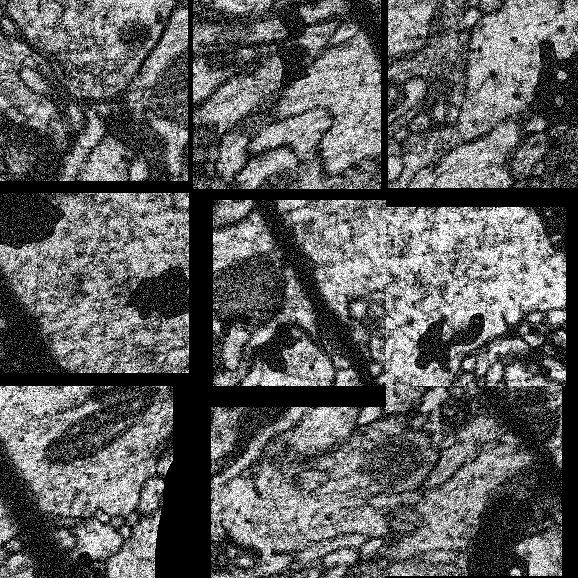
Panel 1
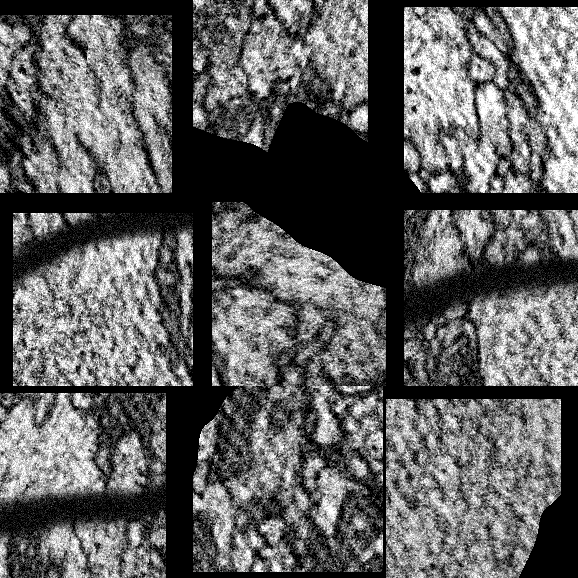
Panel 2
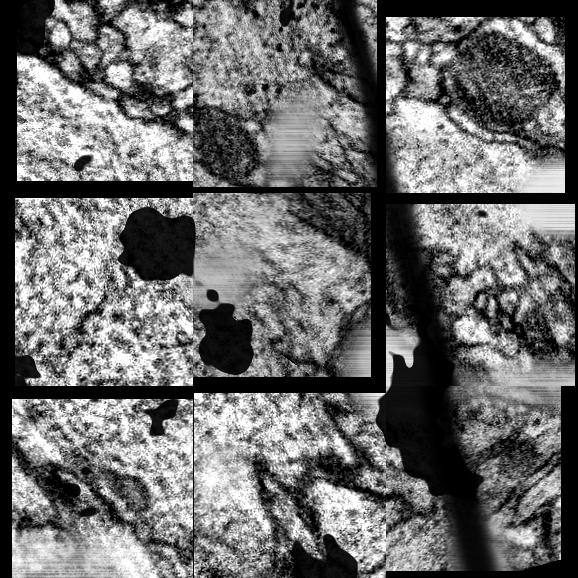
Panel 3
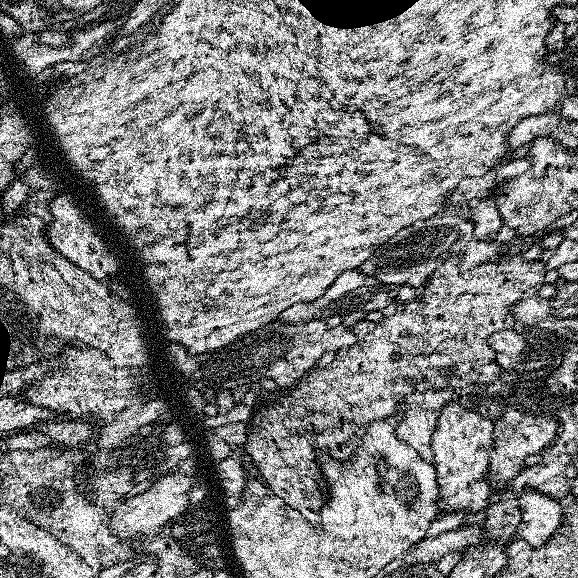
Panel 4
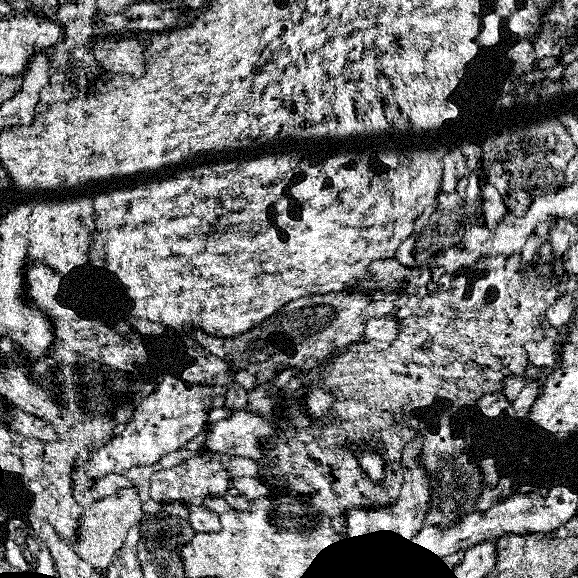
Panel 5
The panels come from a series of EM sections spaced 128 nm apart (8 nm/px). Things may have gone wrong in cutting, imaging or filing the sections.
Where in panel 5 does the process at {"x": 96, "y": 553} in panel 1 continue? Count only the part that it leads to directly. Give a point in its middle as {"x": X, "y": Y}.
{"x": 522, "y": 514}

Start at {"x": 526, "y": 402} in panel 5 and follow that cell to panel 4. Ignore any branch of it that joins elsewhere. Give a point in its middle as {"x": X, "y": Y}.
{"x": 520, "y": 434}

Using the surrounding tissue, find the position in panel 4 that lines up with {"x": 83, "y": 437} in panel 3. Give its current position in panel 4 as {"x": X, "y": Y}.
{"x": 238, "y": 16}

